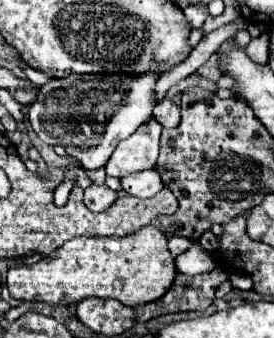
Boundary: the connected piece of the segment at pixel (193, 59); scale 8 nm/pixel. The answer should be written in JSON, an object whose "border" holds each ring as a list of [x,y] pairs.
{"border":[[[240,18],[240,20],[236,20],[234,24],[226,24],[226,26],[222,26],[222,28],[216,28],[216,30],[212,30],[212,32],[208,32],[182,64],[178,64],[176,68],[172,68],[170,72],[166,72],[166,74],[158,80],[158,86],[154,86],[154,96],[156,96],[158,100],[162,100],[162,98],[166,96],[166,92],[168,92],[174,84],[178,84],[178,80],[182,80],[182,78],[186,78],[186,76],[194,74],[194,72],[220,48],[220,44],[222,44],[224,40],[228,40],[232,34],[236,34],[236,32],[242,30],[242,28],[246,28],[246,22]]]}

